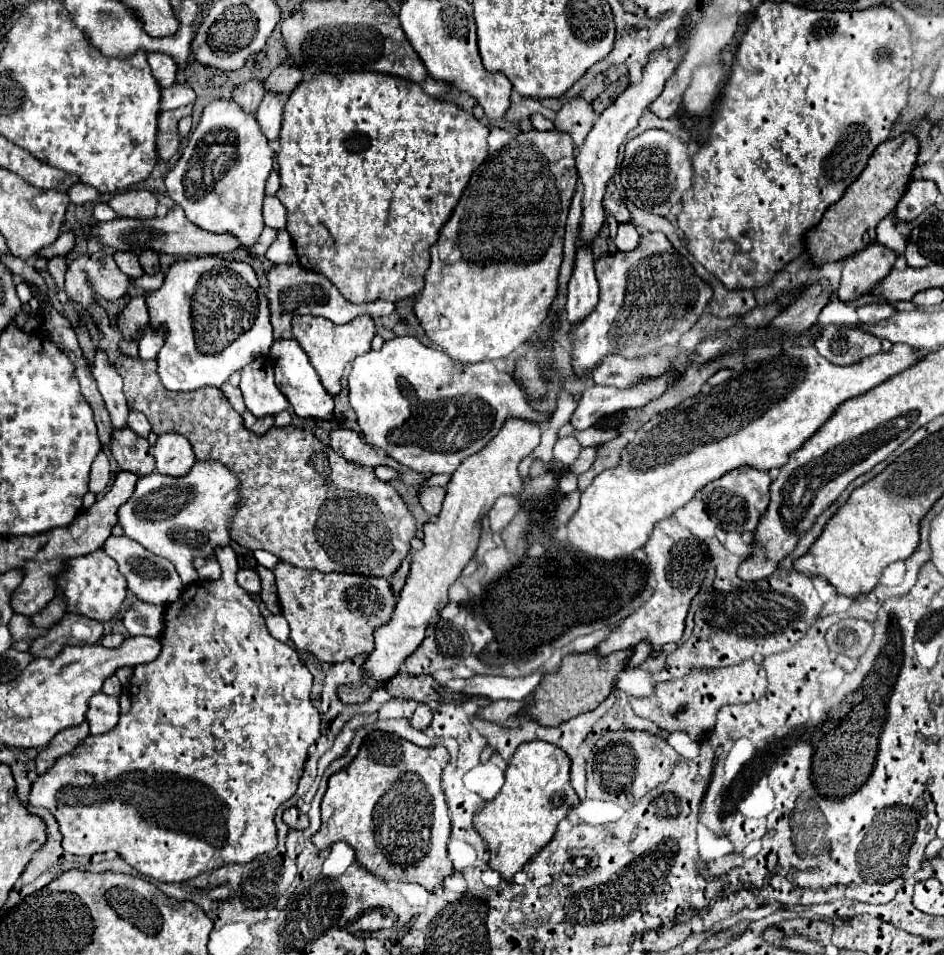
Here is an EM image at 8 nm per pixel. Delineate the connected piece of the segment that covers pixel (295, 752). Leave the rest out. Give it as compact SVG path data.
M227 547L217 549L215 557L221 561L223 575L217 581L197 581L195 585L189 585L185 589L179 603L175 605L175 611L171 609L167 611L165 617L167 629L161 635L163 641L161 655L149 665L135 667L135 673L129 681L129 697L131 697L129 713L121 715L119 723L109 733L85 737L79 747L57 759L57 763L53 763L53 767L43 775L39 775L37 781L31 785L29 805L47 807L53 813L63 837L63 849L71 855L95 855L95 853L115 851L141 875L165 883L177 883L177 881L193 879L201 873L213 871L229 863L249 863L257 855L273 851L277 845L277 829L273 823L275 811L281 803L285 803L295 795L297 783L303 775L303 765L309 755L309 747L321 735L321 717L309 699L313 677L307 671L307 667L299 661L297 651L289 643L281 643L269 635L257 603L249 597L245 589L237 585L235 575L239 567L233 549Z

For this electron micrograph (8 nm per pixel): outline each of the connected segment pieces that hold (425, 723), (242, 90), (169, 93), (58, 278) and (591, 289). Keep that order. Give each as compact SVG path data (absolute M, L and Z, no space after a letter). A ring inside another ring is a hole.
M421 703L421 705L415 709L413 717L411 717L411 725L413 725L415 729L421 729L421 731L423 731L423 729L427 729L427 727L429 727L431 719L433 719L433 713L431 713L429 705Z
M247 81L243 85L239 85L235 91L233 91L233 101L249 115L255 115L257 113L257 107L263 99L265 91L263 91L263 83L261 81Z
M173 83L171 87L161 89L161 111L191 105L193 101L195 101L195 93L189 87L189 83Z
M55 257L55 259L51 259L49 265L47 265L47 271L49 271L49 275L55 279L55 283L57 283L59 289L63 289L65 269L67 269L67 265L65 265L65 259L63 259L63 257Z
M581 247L577 251L575 269L567 287L567 305L565 305L567 321L575 327L595 309L597 301L599 301L599 285L593 271L593 255L589 249Z

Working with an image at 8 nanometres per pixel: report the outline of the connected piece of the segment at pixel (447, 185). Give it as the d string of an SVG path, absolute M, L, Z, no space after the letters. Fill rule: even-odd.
M341 73L317 75L307 83L299 83L283 107L283 123L279 133L281 149L277 153L281 187L275 193L275 197L287 209L287 231L293 237L299 265L325 275L351 303L367 303L377 299L397 303L405 297L419 295L423 289L423 275L429 269L429 247L437 241L443 223L453 213L453 207L467 187L473 171L487 159L487 135L489 129L479 119L465 113L453 103L425 95L417 83L409 83L401 77L383 73Z

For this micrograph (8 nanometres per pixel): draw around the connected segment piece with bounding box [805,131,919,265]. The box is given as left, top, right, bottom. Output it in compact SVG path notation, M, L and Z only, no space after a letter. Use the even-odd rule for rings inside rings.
M909 131L881 143L881 147L873 151L867 167L857 177L857 181L845 191L839 203L827 209L821 223L807 233L805 247L811 253L813 263L823 265L829 261L839 261L839 259L845 259L849 253L861 251L875 243L877 223L887 213L891 213L895 205L901 201L901 195L905 187L909 185L911 173L917 165L917 153L919 153L919 141Z

